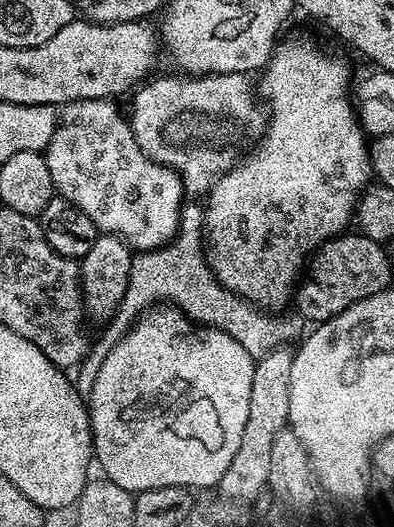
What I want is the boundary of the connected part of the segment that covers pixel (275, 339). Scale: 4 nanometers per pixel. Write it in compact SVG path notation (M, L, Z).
M191 201L184 206L179 218L179 231L170 243L152 251L138 252L132 258L125 297L121 297L121 305L104 326L108 327L104 329L103 336L96 343L94 340L93 351L94 354L96 351L96 356L108 355L113 345L121 341L123 334L138 323L139 316L152 305L174 305L192 323L224 331L226 335L233 337L233 341L241 341L241 345L245 345L247 352L256 361L279 347L287 347L291 342L294 344L304 334L305 320L302 315L272 313L260 309L215 282L215 275L205 254L205 211L200 204L198 207L195 203L198 202Z

